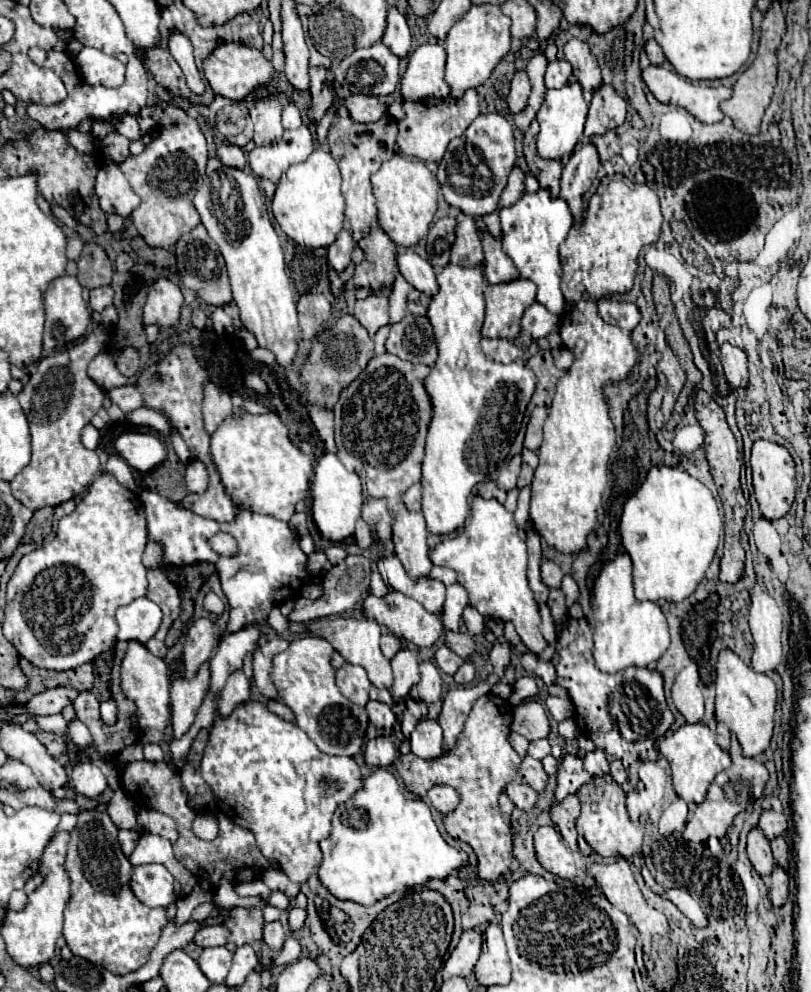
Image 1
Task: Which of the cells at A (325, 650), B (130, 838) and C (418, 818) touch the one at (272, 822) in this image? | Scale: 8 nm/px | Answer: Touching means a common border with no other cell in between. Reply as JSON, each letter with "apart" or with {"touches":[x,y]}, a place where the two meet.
{"A":{"touches":[316,744]},"B":"apart","C":{"touches":[330,825]}}

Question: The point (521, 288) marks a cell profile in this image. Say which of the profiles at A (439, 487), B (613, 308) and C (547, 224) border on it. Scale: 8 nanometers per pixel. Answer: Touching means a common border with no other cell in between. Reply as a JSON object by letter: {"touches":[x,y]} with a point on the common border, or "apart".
{"A":{"touches":[484,309]},"B":"apart","C":{"touches":[534,283]}}

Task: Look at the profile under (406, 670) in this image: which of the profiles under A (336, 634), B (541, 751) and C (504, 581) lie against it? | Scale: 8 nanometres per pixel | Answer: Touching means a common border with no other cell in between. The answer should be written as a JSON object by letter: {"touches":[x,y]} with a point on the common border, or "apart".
{"A":{"touches":[392,674]},"B":"apart","C":"apart"}

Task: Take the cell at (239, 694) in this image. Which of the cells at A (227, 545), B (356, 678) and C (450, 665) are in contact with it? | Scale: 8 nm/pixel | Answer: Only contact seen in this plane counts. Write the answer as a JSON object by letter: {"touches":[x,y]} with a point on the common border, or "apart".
{"A":"apart","B":"apart","C":"apart"}

